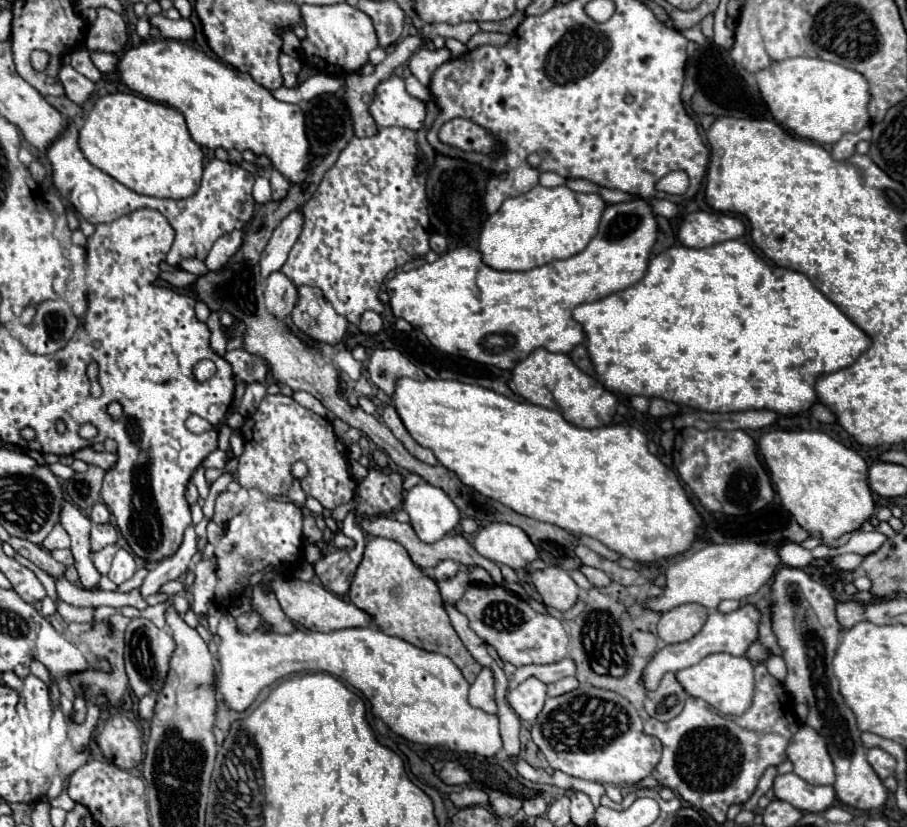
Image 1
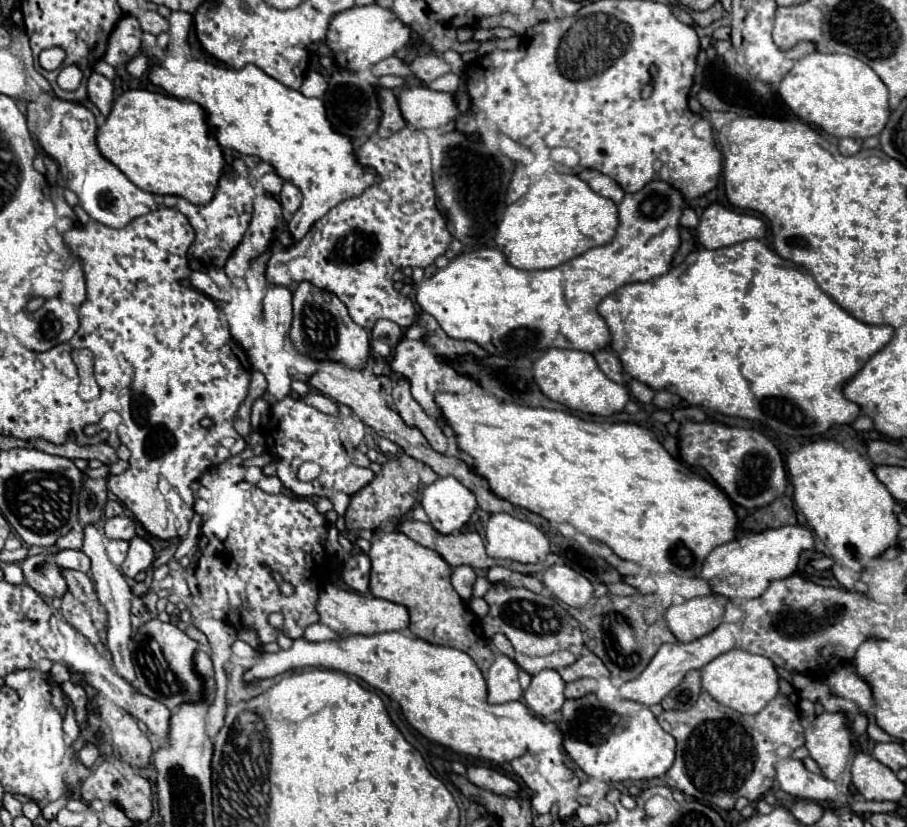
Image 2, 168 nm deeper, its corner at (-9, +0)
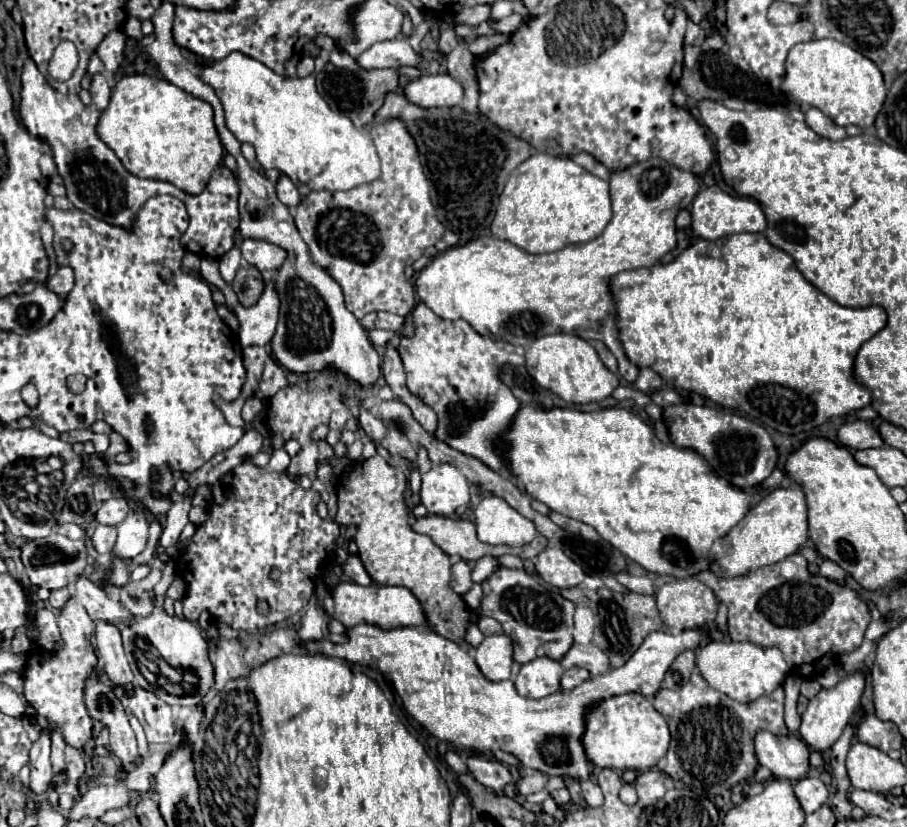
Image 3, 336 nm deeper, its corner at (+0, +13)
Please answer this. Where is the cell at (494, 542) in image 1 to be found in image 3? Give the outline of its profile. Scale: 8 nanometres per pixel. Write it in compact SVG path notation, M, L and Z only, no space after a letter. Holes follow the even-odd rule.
M485 496L475 508L475 520L477 536L485 544L525 546L537 536L535 526L499 496Z

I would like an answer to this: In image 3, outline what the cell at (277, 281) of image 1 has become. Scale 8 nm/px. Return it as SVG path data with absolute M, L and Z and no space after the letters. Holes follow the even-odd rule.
M265 288L253 308L239 312L239 340L243 346L267 346L275 334L279 302L273 288Z

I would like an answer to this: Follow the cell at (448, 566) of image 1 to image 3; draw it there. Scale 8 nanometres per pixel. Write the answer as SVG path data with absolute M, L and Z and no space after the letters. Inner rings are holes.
M459 562L453 566L453 592L465 596L473 586L471 580L471 566L467 562Z

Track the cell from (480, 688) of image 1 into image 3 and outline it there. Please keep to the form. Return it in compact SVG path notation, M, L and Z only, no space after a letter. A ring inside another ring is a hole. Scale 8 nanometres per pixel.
M491 634L475 650L475 662L481 672L499 682L511 678L513 666L513 638L507 634Z

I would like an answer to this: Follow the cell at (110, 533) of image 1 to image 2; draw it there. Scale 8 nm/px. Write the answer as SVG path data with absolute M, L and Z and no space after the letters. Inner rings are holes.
M112 517L112 519L106 519L104 533L106 533L108 539L130 541L136 535L136 525L128 517Z

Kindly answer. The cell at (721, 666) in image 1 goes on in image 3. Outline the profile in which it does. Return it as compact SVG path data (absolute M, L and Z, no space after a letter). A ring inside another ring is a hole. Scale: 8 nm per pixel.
M709 642L697 654L697 668L711 688L737 702L749 702L771 694L783 684L790 670L779 648L757 648L749 642Z

